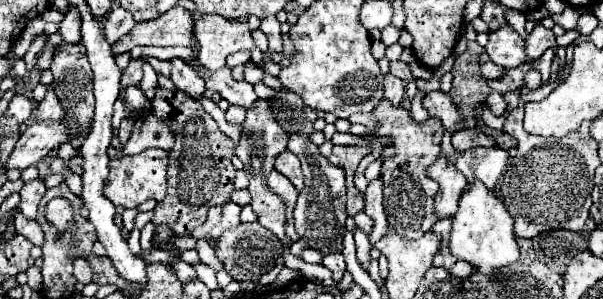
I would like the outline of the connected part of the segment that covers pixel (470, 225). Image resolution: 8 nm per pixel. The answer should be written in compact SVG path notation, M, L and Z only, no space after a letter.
M468 183L458 199L458 209L452 215L450 253L458 259L466 259L478 271L488 275L494 275L508 263L516 263L520 257L514 237L514 219L506 205L496 197L494 191L484 187L484 183Z

